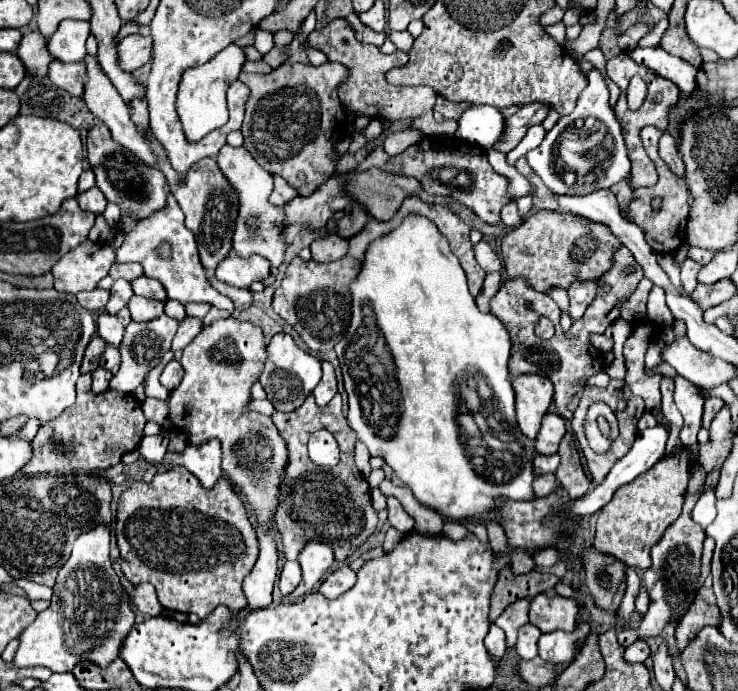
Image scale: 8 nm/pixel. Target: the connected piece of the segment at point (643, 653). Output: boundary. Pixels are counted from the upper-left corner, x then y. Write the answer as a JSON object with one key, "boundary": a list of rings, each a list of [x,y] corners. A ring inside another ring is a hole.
{"boundary":[[[637,639],[625,649],[625,661],[629,663],[643,663],[649,655],[651,655],[651,649],[643,639]]]}

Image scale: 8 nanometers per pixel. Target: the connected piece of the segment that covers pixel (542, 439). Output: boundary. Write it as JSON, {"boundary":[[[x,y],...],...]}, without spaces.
{"boundary":[[[547,413],[543,417],[543,425],[537,435],[537,445],[535,445],[537,453],[543,453],[543,455],[557,453],[559,441],[563,439],[565,433],[567,433],[567,427],[565,427],[563,417],[555,415],[555,413]]]}

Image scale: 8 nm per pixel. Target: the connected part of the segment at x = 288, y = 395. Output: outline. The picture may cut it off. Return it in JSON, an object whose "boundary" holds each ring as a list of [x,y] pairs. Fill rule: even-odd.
{"boundary":[[[287,333],[275,335],[267,345],[267,353],[269,353],[269,359],[259,377],[263,389],[267,391],[267,399],[277,407],[277,411],[293,411],[317,387],[321,379],[321,363],[307,351],[299,349],[293,337]]]}

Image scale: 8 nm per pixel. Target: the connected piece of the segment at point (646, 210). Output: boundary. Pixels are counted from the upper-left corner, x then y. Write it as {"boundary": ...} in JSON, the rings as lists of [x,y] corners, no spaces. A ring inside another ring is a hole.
{"boundary":[[[645,127],[645,129],[641,131],[643,147],[645,147],[647,155],[655,161],[655,167],[657,167],[657,173],[659,173],[659,181],[657,181],[655,187],[635,189],[635,191],[633,191],[633,197],[635,197],[635,199],[633,199],[633,203],[629,205],[629,213],[627,213],[629,219],[635,221],[635,223],[641,227],[641,231],[645,233],[645,241],[651,245],[651,249],[653,249],[655,253],[659,253],[659,255],[663,255],[663,253],[673,253],[673,251],[677,251],[677,249],[683,245],[683,241],[677,239],[677,247],[671,247],[671,241],[679,235],[681,223],[685,225],[685,223],[687,223],[687,217],[689,217],[689,203],[687,203],[689,189],[687,189],[687,183],[685,183],[683,177],[671,173],[671,169],[667,169],[667,163],[665,163],[665,161],[659,157],[659,153],[657,153],[657,143],[659,143],[659,137],[661,137],[661,135],[663,135],[663,133],[661,133],[657,127]],[[655,197],[661,199],[661,207],[659,207],[657,211],[651,209],[651,201],[653,201]]]}

